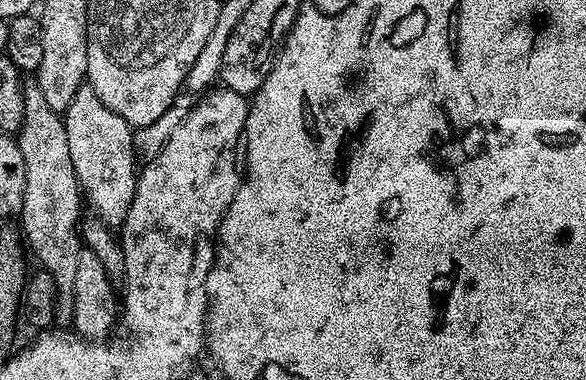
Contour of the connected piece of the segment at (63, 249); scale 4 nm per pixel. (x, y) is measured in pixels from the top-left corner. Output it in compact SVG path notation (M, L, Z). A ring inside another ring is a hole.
M24 80L23 94L25 95L25 123L21 123L21 127L19 128L19 132L17 134L17 140L25 159L25 168L27 173L27 178L25 179L25 199L23 200L23 212L21 214L21 222L23 221L23 229L21 228L21 233L25 238L26 244L29 247L29 244L31 244L31 247L35 251L38 259L43 263L43 265L41 265L42 272L53 275L53 283L55 284L55 321L59 323L63 323L61 321L70 322L75 316L75 284L77 283L77 263L79 263L81 251L85 247L83 240L80 237L81 213L79 213L79 197L81 201L81 190L79 188L79 180L73 171L73 159L69 159L69 135L65 135L65 123L63 122L61 114L57 111L53 111L53 107L49 107L48 101L45 100L45 94L39 90L38 80Z

